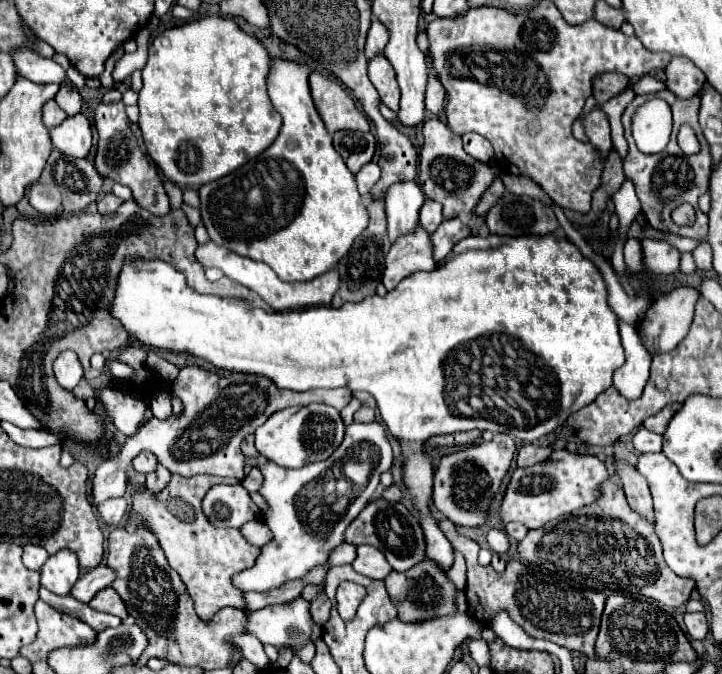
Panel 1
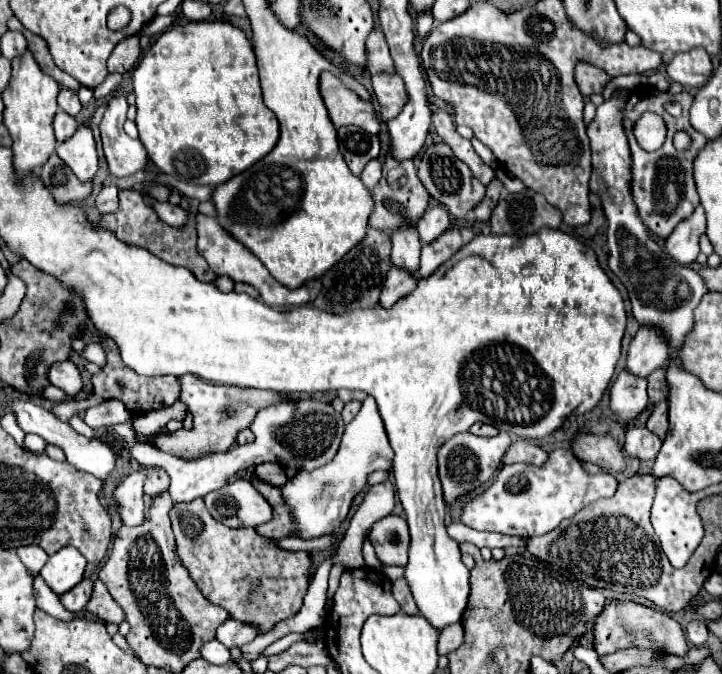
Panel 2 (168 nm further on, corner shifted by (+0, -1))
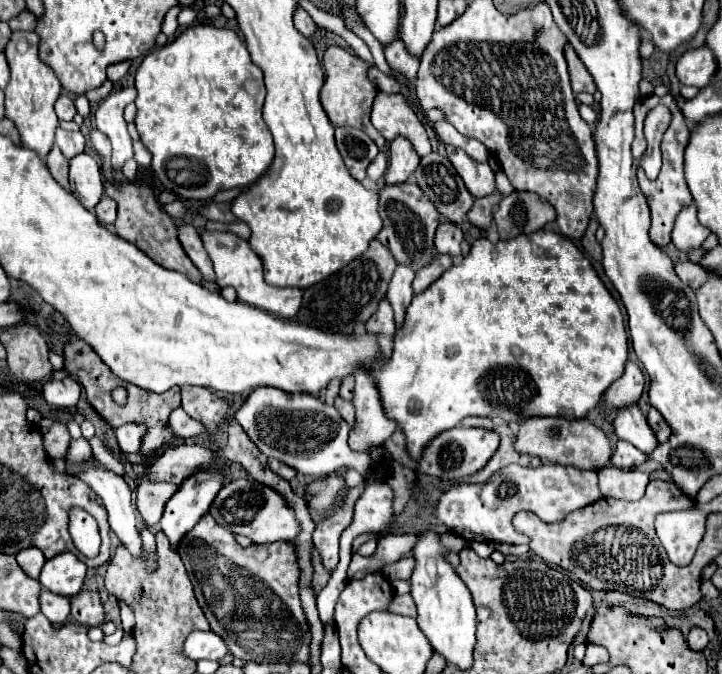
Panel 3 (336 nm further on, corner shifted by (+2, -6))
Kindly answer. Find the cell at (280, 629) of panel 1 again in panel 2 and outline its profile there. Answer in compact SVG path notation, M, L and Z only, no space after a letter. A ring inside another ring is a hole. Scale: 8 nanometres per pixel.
M228 619L220 631L216 631L216 639L224 643L226 647L240 647L244 643L250 643L258 637L260 629L250 623L242 623L238 619Z

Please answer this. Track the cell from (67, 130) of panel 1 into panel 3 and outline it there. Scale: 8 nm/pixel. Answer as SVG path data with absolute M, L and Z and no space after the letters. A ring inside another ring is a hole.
M82 154L70 160L70 190L78 198L78 202L88 210L92 210L100 202L104 194L102 176L92 156Z

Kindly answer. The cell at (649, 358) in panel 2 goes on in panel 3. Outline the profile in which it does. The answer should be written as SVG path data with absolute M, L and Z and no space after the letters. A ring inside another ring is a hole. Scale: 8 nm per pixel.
M628 362L624 374L604 392L602 408L604 406L618 406L618 410L628 408L640 400L642 390L644 390L644 374L636 364Z

